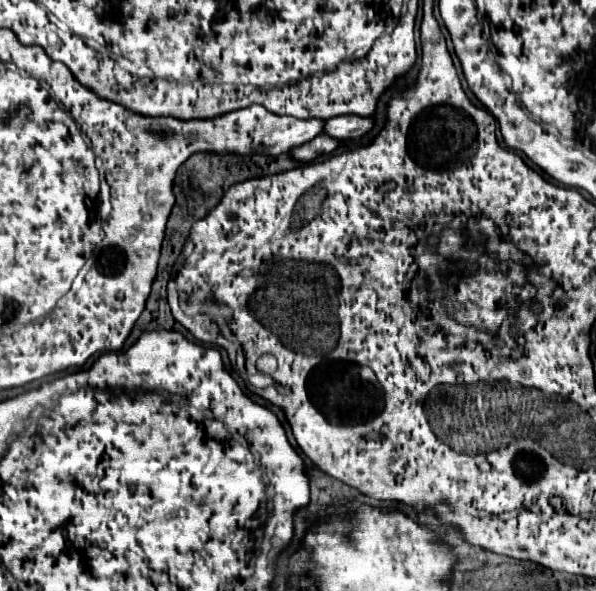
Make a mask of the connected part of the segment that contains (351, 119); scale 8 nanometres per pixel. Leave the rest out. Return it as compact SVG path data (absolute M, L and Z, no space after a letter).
M338 116L334 120L326 120L328 136L336 136L338 140L358 140L372 132L374 118L364 116Z

